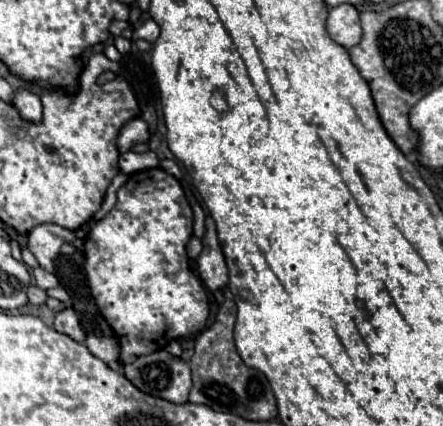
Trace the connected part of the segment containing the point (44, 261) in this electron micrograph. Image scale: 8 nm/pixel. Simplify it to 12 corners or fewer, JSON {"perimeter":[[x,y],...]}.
{"perimeter":[[56,224],[28,234],[28,248],[46,272],[54,272],[60,246],[70,240],[78,251],[84,240]]}

